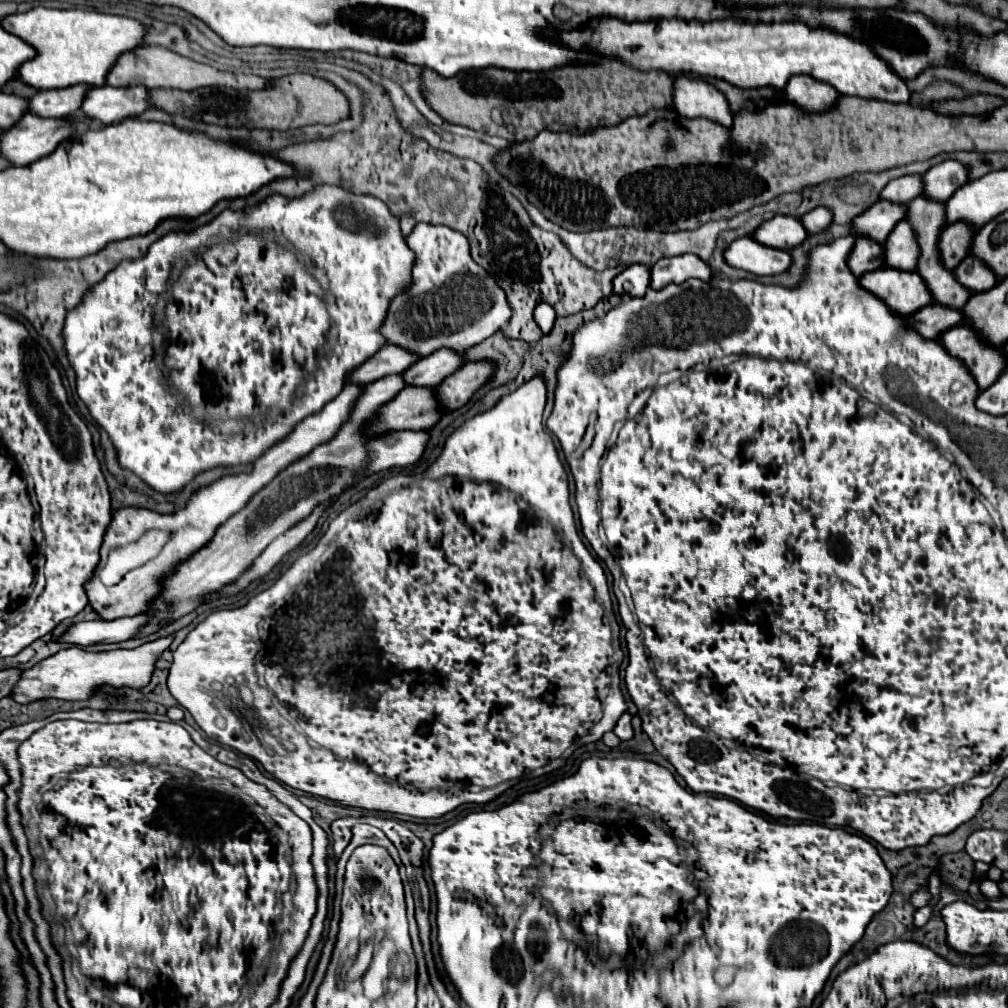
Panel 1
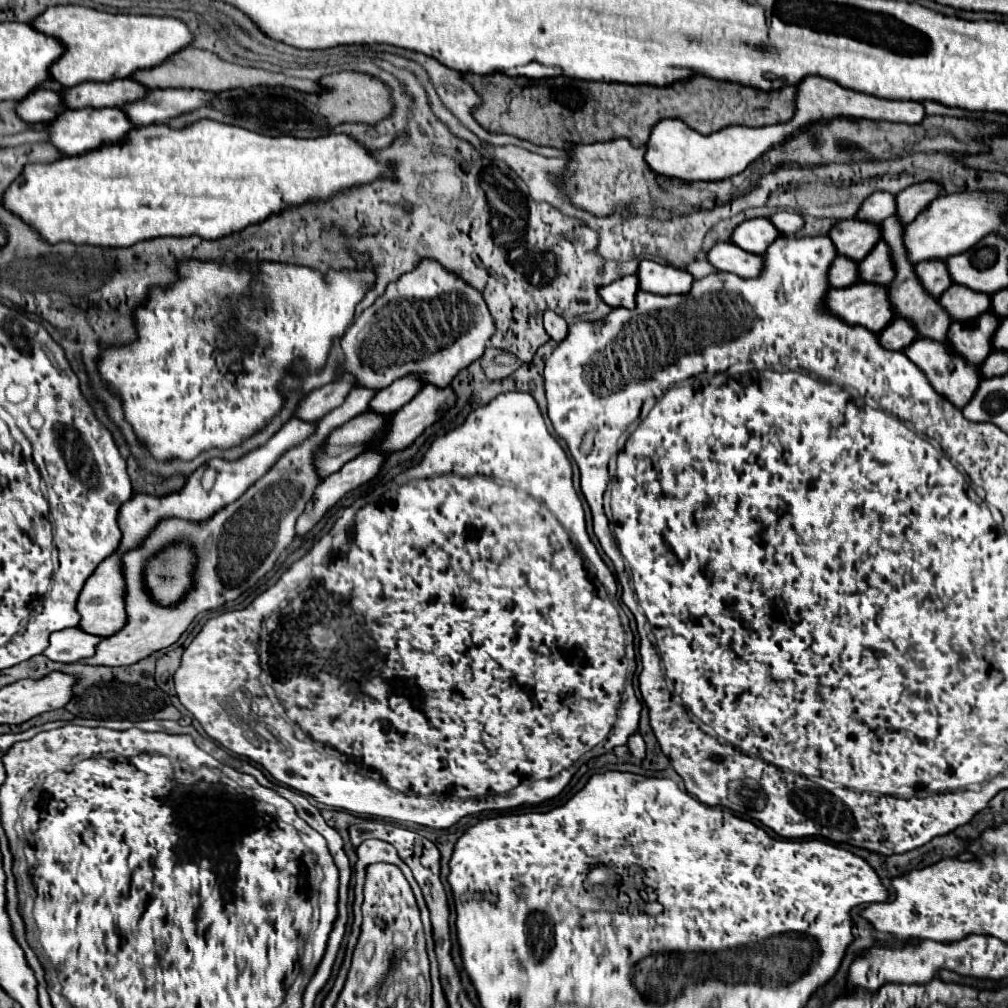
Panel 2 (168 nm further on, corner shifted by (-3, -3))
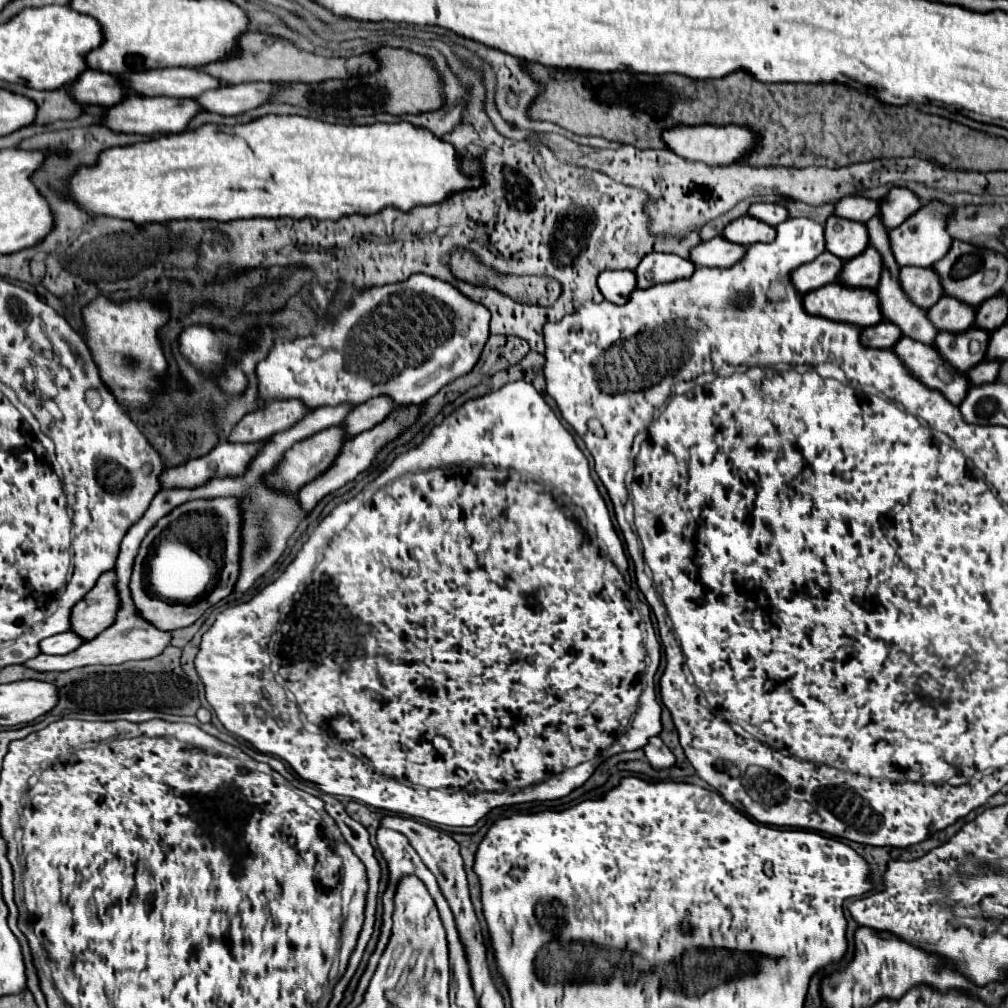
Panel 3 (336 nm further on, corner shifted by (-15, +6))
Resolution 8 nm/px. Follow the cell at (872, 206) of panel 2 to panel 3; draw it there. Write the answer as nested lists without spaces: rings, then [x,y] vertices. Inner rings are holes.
[[[861,194],[843,198],[839,204],[835,204],[835,216],[857,220],[857,222],[867,222],[877,214],[879,214],[879,200],[865,198]]]

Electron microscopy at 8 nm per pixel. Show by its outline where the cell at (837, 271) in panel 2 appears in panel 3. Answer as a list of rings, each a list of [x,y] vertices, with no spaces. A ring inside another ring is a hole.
[[[823,252],[821,256],[817,256],[813,262],[797,268],[791,274],[791,280],[795,284],[795,288],[805,294],[811,292],[813,288],[821,288],[823,284],[831,284],[839,278],[839,272],[843,270],[843,260],[833,256],[831,252]]]

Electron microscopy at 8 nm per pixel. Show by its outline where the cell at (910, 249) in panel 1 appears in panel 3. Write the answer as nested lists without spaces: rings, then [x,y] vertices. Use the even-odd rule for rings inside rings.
[[[869,246],[859,256],[845,262],[839,280],[853,288],[877,288],[883,270],[883,258],[879,250]]]

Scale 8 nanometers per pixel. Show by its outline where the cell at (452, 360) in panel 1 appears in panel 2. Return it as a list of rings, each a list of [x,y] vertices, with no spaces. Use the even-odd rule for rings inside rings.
[[[403,377],[399,381],[393,381],[387,389],[377,391],[377,395],[371,399],[369,411],[379,415],[393,415],[397,409],[401,409],[415,393],[421,389],[421,381],[417,377]]]

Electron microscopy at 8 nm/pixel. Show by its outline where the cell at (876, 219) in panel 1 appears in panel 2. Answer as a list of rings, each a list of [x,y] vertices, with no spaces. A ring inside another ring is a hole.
[[[847,219],[847,221],[839,221],[829,231],[829,237],[835,245],[837,255],[843,255],[859,263],[879,241],[879,227],[875,223]]]

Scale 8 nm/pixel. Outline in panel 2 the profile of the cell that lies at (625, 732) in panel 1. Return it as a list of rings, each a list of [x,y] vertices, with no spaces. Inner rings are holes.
[[[635,733],[633,737],[629,737],[627,747],[631,749],[631,755],[633,755],[635,759],[639,759],[639,761],[645,759],[645,741],[643,741],[643,737],[641,737],[639,733]]]

